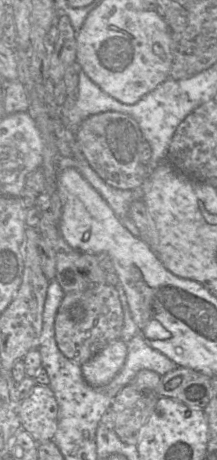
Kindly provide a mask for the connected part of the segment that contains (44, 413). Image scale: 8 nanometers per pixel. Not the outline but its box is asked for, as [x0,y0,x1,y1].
[18,384,58,443]

